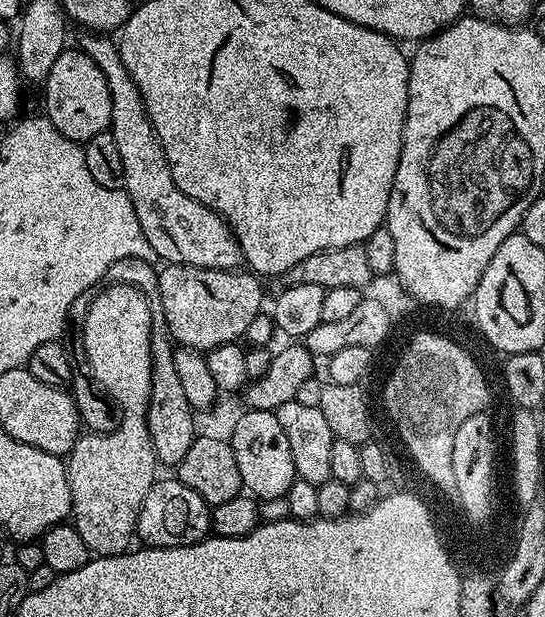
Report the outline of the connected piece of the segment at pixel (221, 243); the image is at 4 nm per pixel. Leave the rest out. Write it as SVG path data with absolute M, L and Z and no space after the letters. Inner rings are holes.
M86 32L81 35L80 48L104 72L104 80L108 80L108 96L112 96L112 116L110 117L109 134L116 140L116 149L120 152L120 164L124 164L124 189L132 200L132 208L136 208L136 220L140 220L140 228L144 236L148 236L148 244L152 244L155 259L172 266L195 266L196 268L212 268L213 270L237 270L243 261L242 250L230 226L216 211L184 196L180 188L176 188L176 180L172 180L172 172L168 160L164 156L164 148L152 128L150 118L146 114L146 105L140 96L140 88L132 80L128 68L124 68L124 60L118 51L118 43L113 37Z

